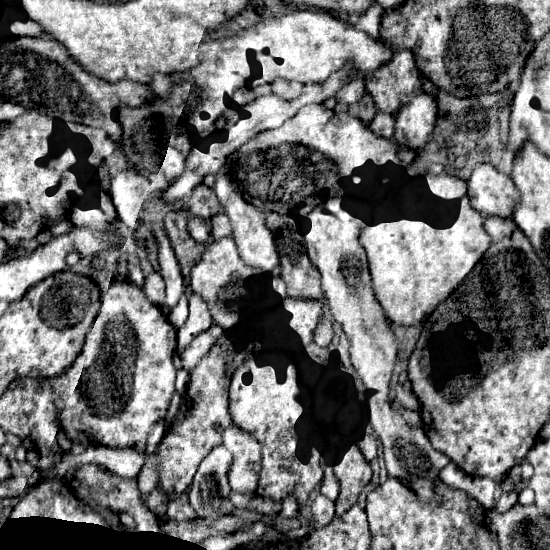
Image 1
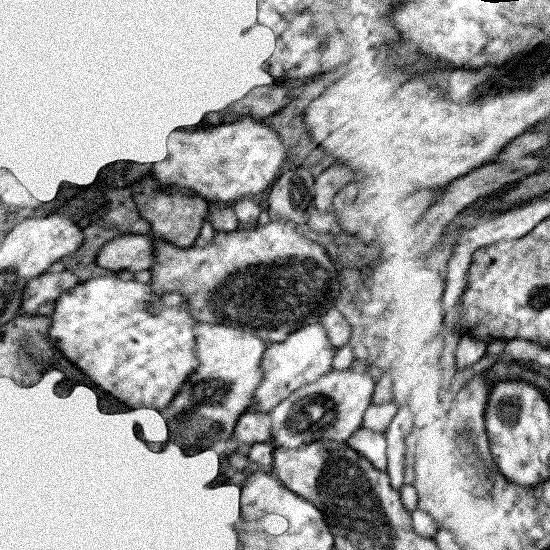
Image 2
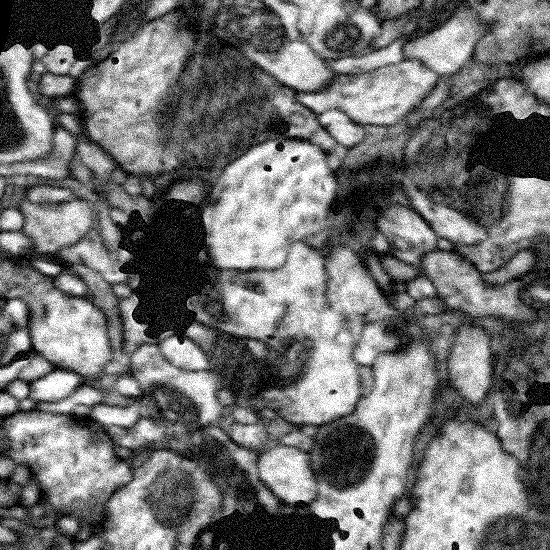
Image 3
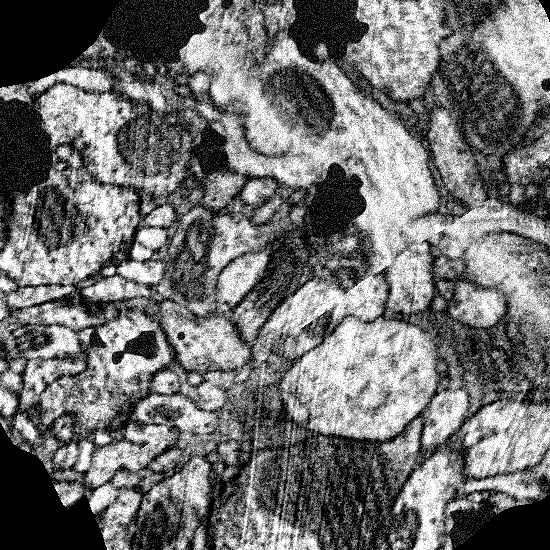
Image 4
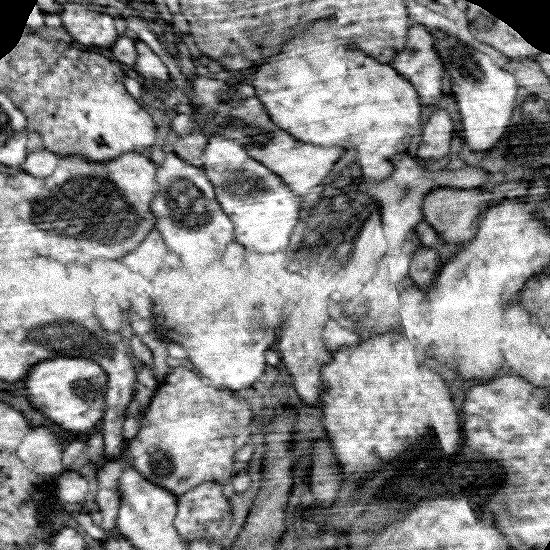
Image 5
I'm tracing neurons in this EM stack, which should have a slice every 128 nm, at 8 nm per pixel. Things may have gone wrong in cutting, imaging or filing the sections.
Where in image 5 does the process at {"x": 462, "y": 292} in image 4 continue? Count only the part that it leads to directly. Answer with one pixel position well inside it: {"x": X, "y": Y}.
{"x": 436, "y": 137}

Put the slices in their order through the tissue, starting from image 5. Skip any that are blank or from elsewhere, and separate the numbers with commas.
5, 2, 1, 4, 3

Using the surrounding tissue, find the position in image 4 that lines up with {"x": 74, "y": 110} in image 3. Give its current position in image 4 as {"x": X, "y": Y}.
{"x": 222, "y": 543}

